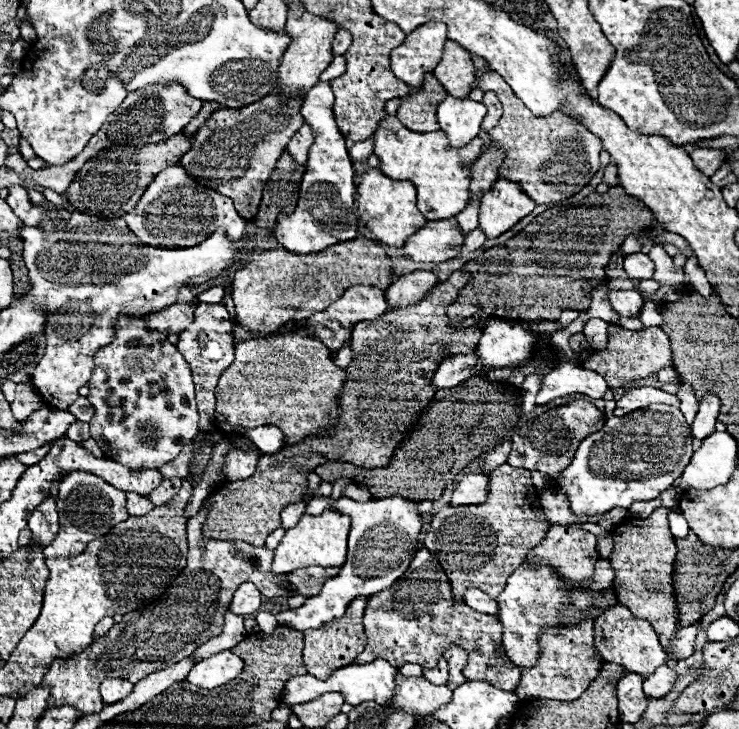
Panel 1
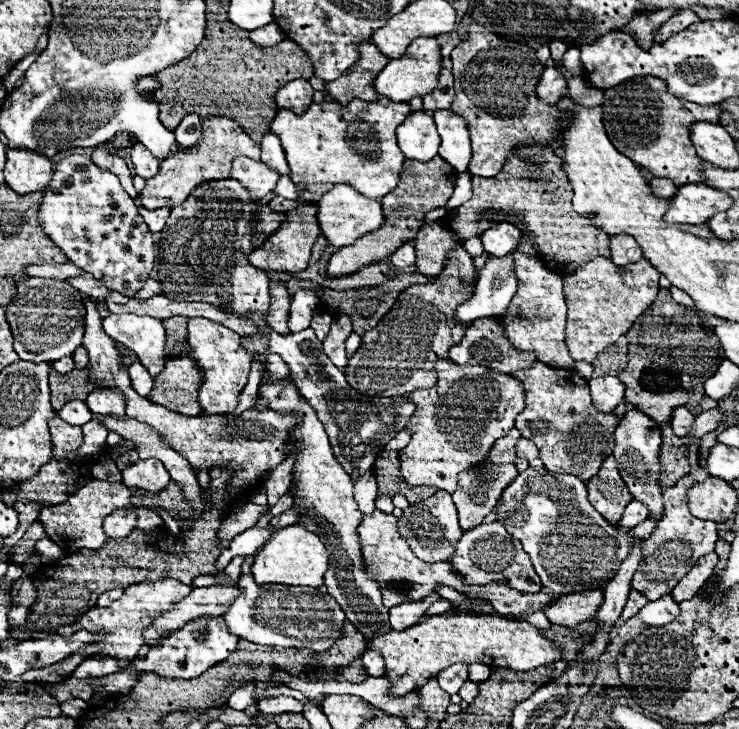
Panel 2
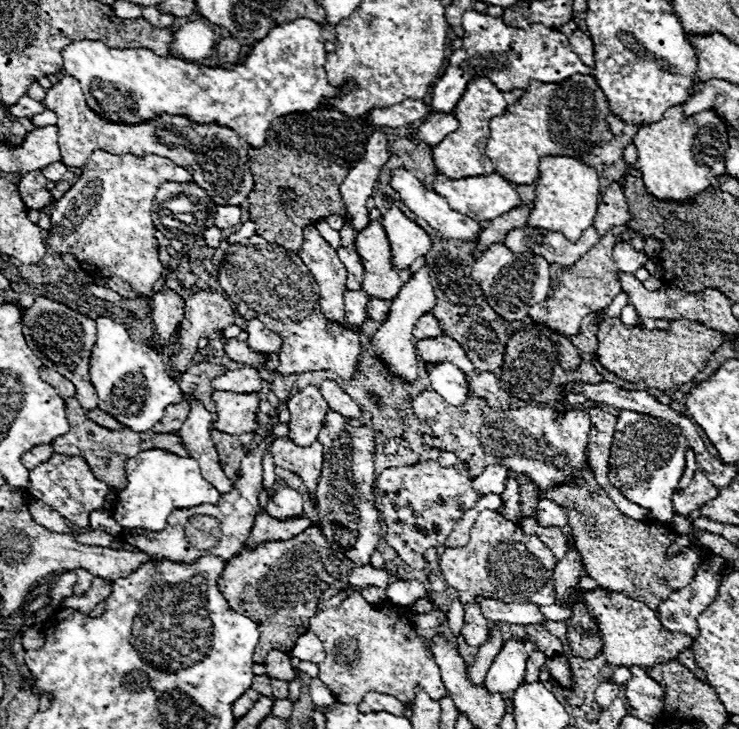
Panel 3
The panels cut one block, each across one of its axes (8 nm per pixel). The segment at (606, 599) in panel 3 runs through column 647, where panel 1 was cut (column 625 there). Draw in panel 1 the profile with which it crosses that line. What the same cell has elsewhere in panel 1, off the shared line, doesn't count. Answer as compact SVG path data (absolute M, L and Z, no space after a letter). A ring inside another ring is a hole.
M622 604L610 606L596 618L596 622L594 622L594 650L602 656L604 662L624 666L628 672L636 672L640 676L648 676L658 666L668 664L668 654L660 646L658 636L652 630L650 622L632 616L632 612Z

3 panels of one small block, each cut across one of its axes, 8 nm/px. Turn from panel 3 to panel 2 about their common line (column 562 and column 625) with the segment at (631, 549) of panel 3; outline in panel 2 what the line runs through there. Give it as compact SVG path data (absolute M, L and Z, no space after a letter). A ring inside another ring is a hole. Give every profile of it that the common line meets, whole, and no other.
M608 456L600 468L600 472L588 480L588 494L592 506L608 520L612 526L620 526L620 518L628 502L632 502L632 494L628 492L622 476L618 474L614 456Z

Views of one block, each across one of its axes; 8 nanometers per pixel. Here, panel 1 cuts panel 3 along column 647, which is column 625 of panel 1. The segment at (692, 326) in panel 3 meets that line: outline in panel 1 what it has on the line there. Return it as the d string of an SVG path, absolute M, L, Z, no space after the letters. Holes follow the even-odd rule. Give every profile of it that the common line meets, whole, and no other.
M610 324L608 326L608 346L600 352L592 350L590 356L580 366L604 376L610 388L620 388L632 380L646 378L654 372L660 372L662 368L674 366L674 362L670 354L668 336L660 328L642 328L638 332L632 332L618 324Z

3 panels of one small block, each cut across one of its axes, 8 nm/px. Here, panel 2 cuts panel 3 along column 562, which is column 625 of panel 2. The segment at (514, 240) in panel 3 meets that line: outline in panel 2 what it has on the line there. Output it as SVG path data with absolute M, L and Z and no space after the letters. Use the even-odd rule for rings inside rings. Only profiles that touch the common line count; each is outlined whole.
M612 238L610 250L612 250L612 262L616 266L626 266L644 258L642 248L632 238Z

